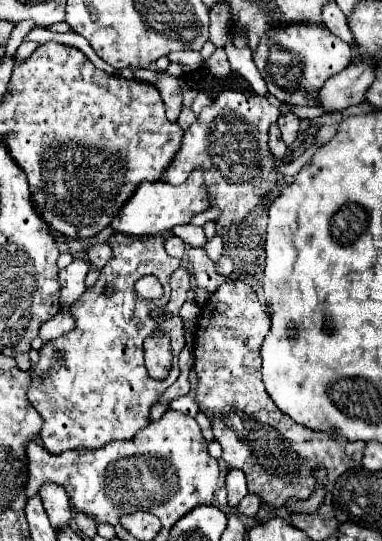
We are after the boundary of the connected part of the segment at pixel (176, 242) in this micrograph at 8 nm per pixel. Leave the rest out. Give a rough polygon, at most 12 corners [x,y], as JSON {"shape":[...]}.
{"shape":[[180,237],[166,239],[166,253],[182,257],[186,243]]}

